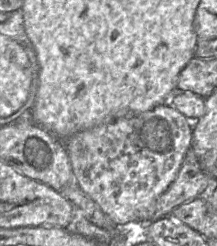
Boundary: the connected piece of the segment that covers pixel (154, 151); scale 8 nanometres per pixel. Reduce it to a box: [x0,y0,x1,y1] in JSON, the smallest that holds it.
[63,103,192,225]

